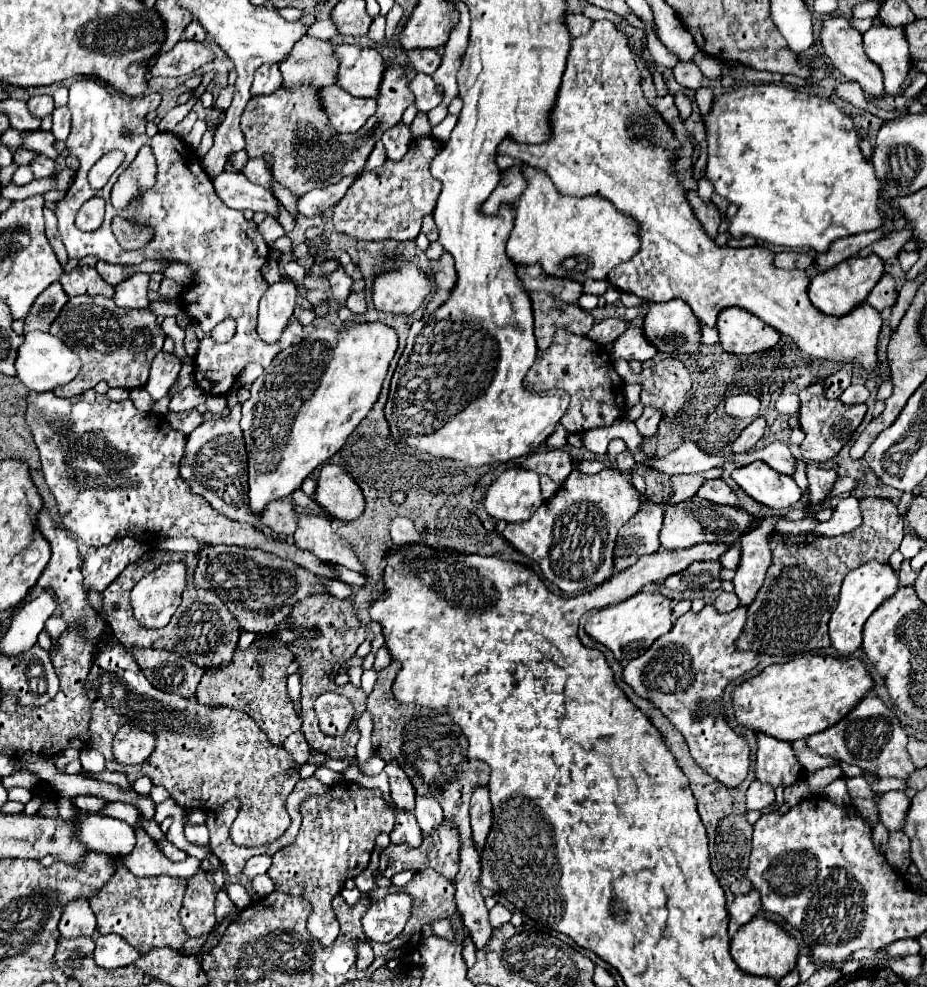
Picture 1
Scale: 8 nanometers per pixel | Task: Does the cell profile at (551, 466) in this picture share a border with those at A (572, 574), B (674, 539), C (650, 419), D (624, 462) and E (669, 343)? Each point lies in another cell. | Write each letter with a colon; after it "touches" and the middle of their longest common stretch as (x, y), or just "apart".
A: touches (567, 477)
B: apart
C: apart
D: apart
E: apart

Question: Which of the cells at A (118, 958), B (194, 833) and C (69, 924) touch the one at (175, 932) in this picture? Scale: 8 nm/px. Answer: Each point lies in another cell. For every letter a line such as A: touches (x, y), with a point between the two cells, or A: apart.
A: touches (124, 939)
B: apart
C: touches (94, 915)

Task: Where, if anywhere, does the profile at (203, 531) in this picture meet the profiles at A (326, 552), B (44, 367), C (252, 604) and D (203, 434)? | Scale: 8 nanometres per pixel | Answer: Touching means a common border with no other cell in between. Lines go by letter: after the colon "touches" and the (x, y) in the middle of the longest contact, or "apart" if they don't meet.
A: touches (311, 552)
B: touches (41, 392)
C: touches (268, 551)
D: touches (199, 493)

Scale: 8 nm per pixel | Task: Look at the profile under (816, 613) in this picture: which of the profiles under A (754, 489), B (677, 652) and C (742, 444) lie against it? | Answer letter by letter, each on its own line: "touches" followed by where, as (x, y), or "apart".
A: apart
B: touches (740, 636)
C: apart

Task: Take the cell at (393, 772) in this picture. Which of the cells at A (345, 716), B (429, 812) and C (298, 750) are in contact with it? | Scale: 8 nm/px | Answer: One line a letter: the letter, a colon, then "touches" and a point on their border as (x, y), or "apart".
A: apart
B: touches (414, 802)
C: apart

